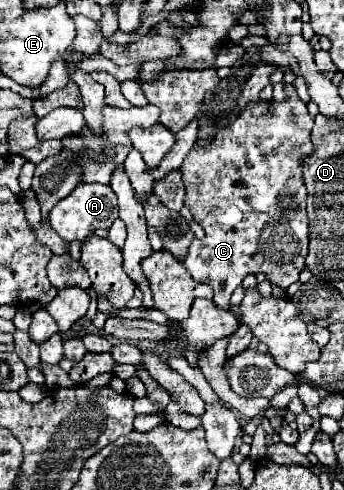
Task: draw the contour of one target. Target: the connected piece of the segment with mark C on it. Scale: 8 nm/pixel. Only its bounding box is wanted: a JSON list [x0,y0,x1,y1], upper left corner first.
[181,84,313,308]

